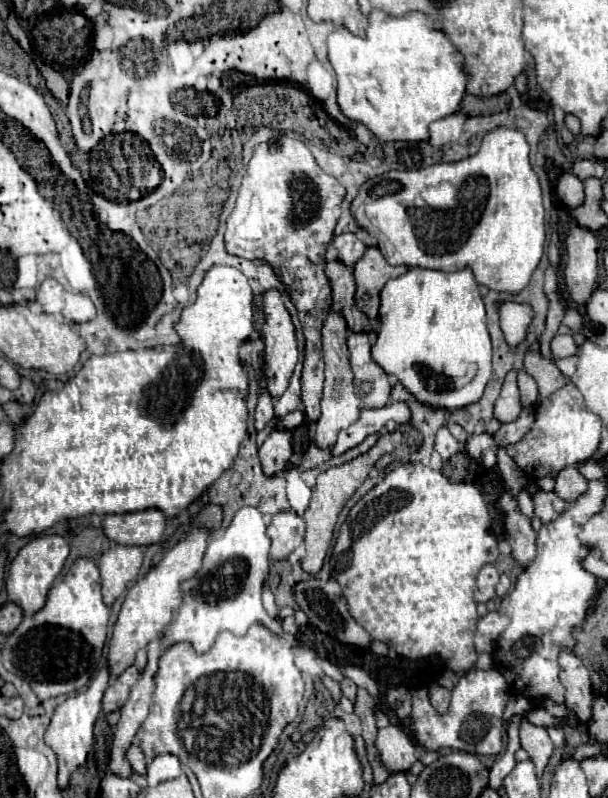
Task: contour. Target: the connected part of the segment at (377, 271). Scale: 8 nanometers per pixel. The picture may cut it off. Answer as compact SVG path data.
M368 247L362 259L354 265L354 277L356 277L356 303L358 307L370 317L378 317L380 309L380 291L386 285L386 281L400 277L408 271L406 265L392 267L386 263L384 255L378 247Z

